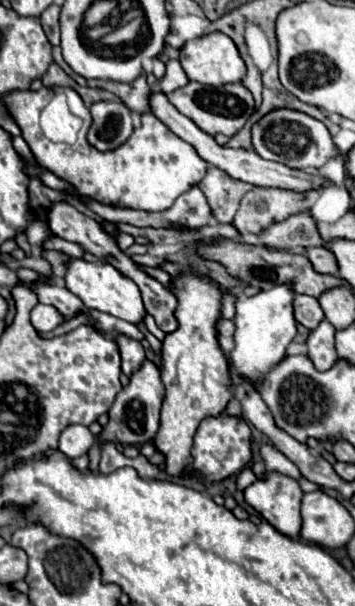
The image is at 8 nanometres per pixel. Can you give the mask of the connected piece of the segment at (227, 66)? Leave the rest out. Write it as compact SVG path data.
M212 32L202 38L188 40L184 44L184 48L180 50L180 64L182 64L188 80L200 82L204 86L224 86L230 82L240 82L246 76L246 64L238 52L236 44L232 42L230 36L226 36L222 32Z

